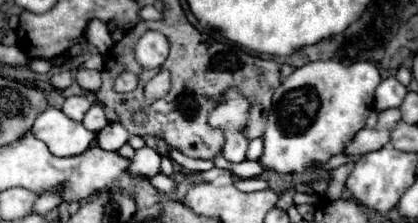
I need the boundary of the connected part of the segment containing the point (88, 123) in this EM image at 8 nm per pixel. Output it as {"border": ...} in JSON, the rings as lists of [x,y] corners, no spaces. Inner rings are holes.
{"border":[[[93,105],[93,107],[87,111],[87,115],[85,115],[85,119],[83,119],[83,125],[85,125],[87,129],[93,129],[93,131],[105,129],[105,127],[109,125],[109,119],[105,117],[103,107],[101,107],[101,105]]]}

